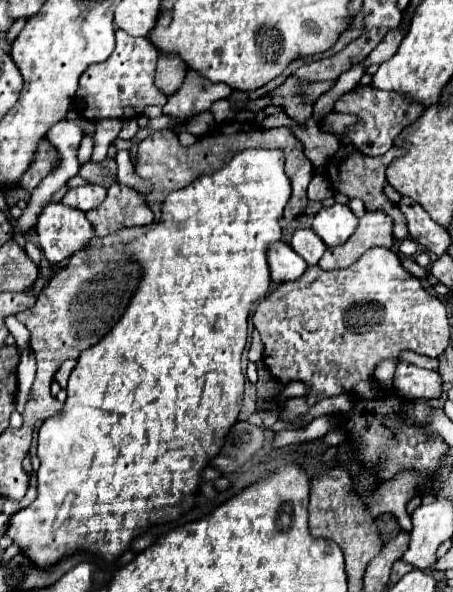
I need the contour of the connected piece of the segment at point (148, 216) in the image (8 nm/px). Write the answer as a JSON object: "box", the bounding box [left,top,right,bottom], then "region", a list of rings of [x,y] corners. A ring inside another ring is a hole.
{"box":[85,183,153,237],"region":[[[119,183],[107,191],[105,201],[97,209],[87,211],[85,215],[101,237],[125,227],[145,227],[153,223],[153,211],[149,209],[147,199],[135,189]]]}

